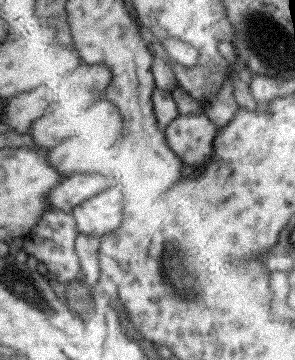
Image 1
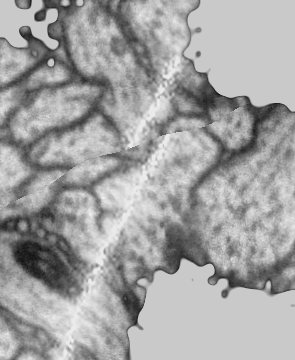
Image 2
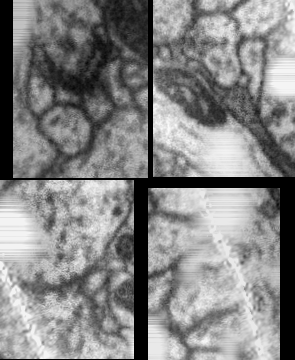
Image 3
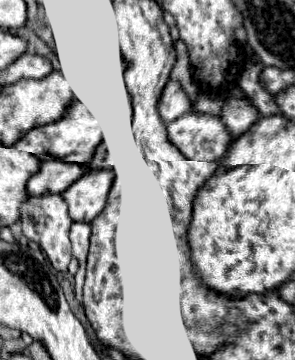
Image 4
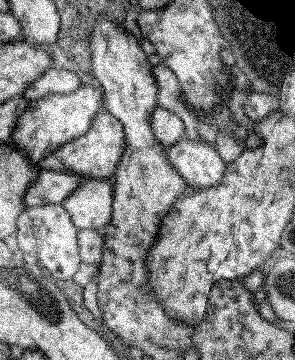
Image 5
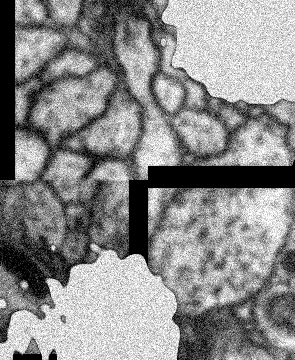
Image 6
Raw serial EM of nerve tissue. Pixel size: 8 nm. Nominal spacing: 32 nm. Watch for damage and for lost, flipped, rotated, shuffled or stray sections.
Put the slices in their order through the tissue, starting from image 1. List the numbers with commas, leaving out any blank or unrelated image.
1, 2, 3, 4, 5, 6

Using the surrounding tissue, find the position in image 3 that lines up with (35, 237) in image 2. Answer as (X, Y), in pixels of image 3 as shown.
(177, 63)

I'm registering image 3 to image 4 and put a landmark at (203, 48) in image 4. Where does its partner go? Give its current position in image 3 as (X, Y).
(57, 44)

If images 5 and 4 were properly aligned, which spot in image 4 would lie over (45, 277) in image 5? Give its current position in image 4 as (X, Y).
(46, 265)

